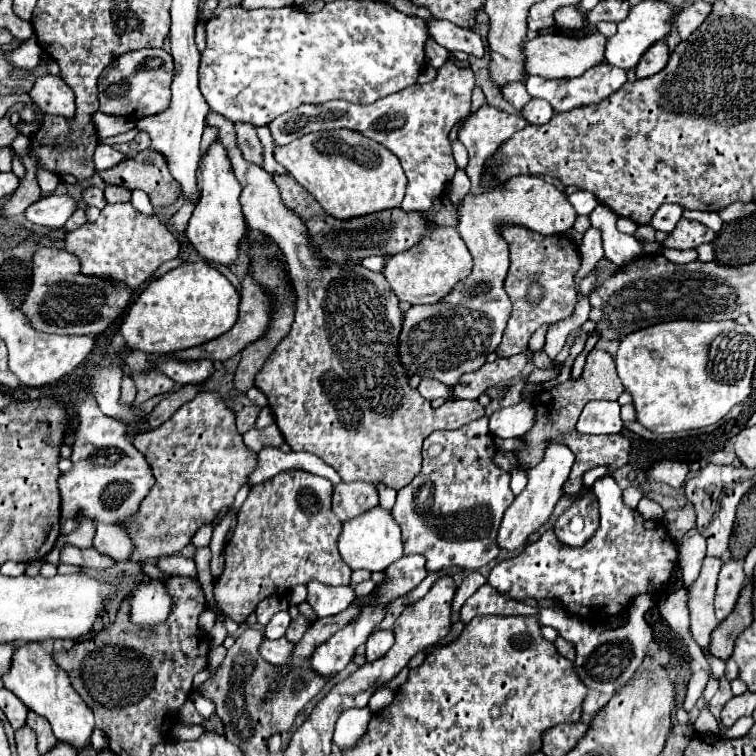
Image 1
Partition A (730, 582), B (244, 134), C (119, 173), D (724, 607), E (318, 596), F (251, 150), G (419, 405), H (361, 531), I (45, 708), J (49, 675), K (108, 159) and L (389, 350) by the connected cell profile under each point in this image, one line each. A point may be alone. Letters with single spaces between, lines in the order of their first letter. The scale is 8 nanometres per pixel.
A D
B F
C
E
G L
H
I J
K

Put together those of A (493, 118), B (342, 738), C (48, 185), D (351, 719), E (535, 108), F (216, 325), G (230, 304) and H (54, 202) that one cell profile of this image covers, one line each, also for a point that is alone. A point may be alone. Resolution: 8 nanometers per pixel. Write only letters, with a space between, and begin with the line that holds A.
A
B D
C
E
F G
H

